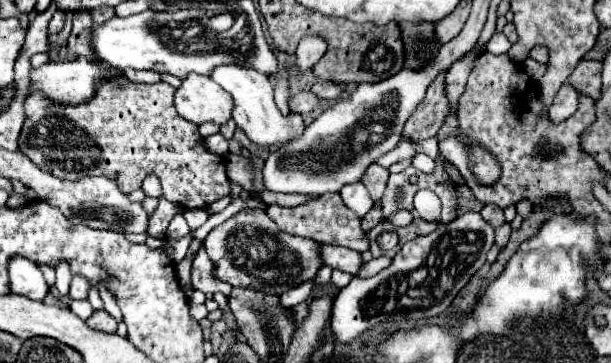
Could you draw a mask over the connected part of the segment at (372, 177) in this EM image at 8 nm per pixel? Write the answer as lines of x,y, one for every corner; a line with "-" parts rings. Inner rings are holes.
370,165
366,169
366,175
362,175
362,183
366,185
366,189
370,191
374,201
382,199
382,193
386,189
386,181
388,181
388,169
384,169
380,165

